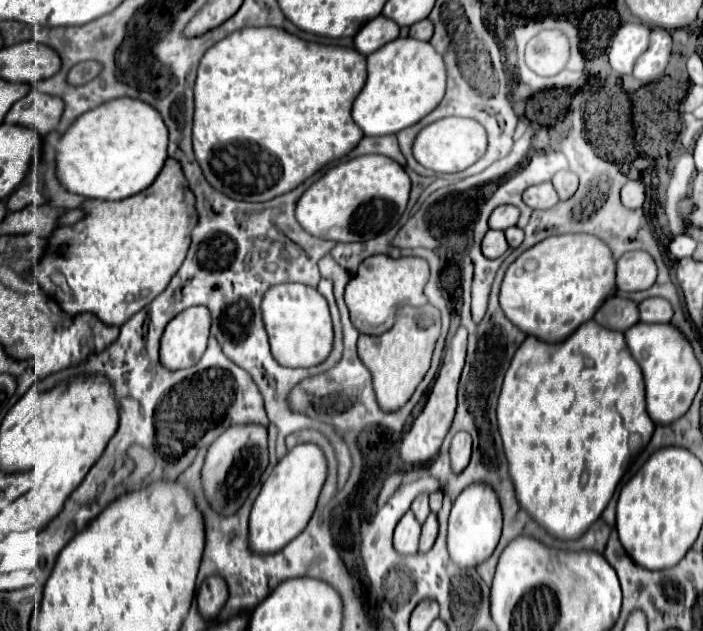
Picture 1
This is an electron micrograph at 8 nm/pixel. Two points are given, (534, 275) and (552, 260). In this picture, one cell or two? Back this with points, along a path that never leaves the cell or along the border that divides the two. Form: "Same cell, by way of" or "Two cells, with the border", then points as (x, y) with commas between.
Same cell, by way of (544, 266)

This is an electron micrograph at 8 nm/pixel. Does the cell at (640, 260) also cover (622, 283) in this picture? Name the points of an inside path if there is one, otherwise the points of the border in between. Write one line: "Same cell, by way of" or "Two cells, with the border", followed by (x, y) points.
Same cell, by way of (626, 270)

